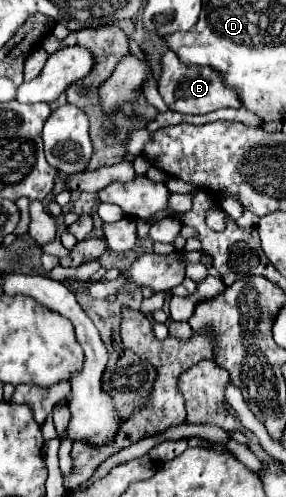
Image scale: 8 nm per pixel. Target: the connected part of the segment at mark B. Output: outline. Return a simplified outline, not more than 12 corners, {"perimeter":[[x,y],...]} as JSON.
{"perimeter":[[162,55],[160,95],[172,111],[242,107],[212,67]]}

